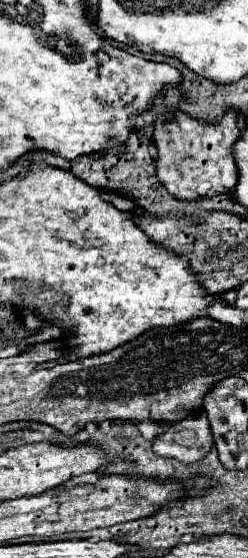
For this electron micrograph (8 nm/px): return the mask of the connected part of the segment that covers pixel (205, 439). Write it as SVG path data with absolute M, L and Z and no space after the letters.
M203 410L193 412L181 422L175 422L153 442L153 450L159 456L171 456L185 464L203 458L211 450L211 446L213 436Z

